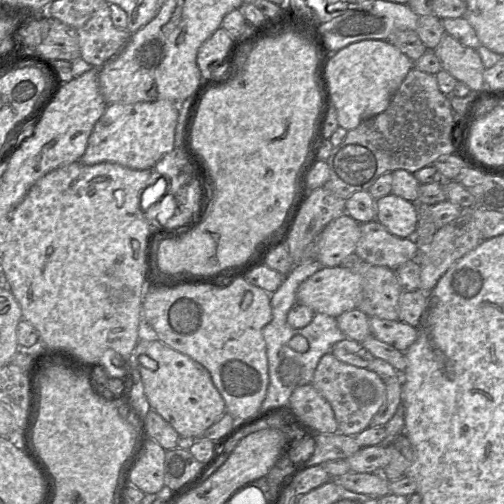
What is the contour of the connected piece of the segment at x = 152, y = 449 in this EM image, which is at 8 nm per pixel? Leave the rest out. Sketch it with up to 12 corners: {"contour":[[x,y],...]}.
{"contour":[[149,438],[131,473],[145,494],[165,486],[166,450]]}

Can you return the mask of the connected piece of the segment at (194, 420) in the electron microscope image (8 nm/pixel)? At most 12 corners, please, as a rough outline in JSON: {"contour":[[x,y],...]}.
{"contour":[[160,340],[133,351],[150,409],[181,438],[226,412],[209,371]]}

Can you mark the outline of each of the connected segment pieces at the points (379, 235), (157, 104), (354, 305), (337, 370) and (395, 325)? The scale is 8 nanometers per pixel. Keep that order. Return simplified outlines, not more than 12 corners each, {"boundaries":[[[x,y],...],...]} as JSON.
{"boundaries":[[[380,222],[360,224],[355,255],[396,270],[417,259],[413,237]],[[107,105],[80,161],[154,168],[180,105]],[[324,267],[300,284],[297,304],[336,318],[358,309],[362,277]],[[320,359],[311,383],[329,402],[338,432],[369,428],[385,401],[379,375]],[[370,317],[371,334],[405,352],[417,329]]]}

